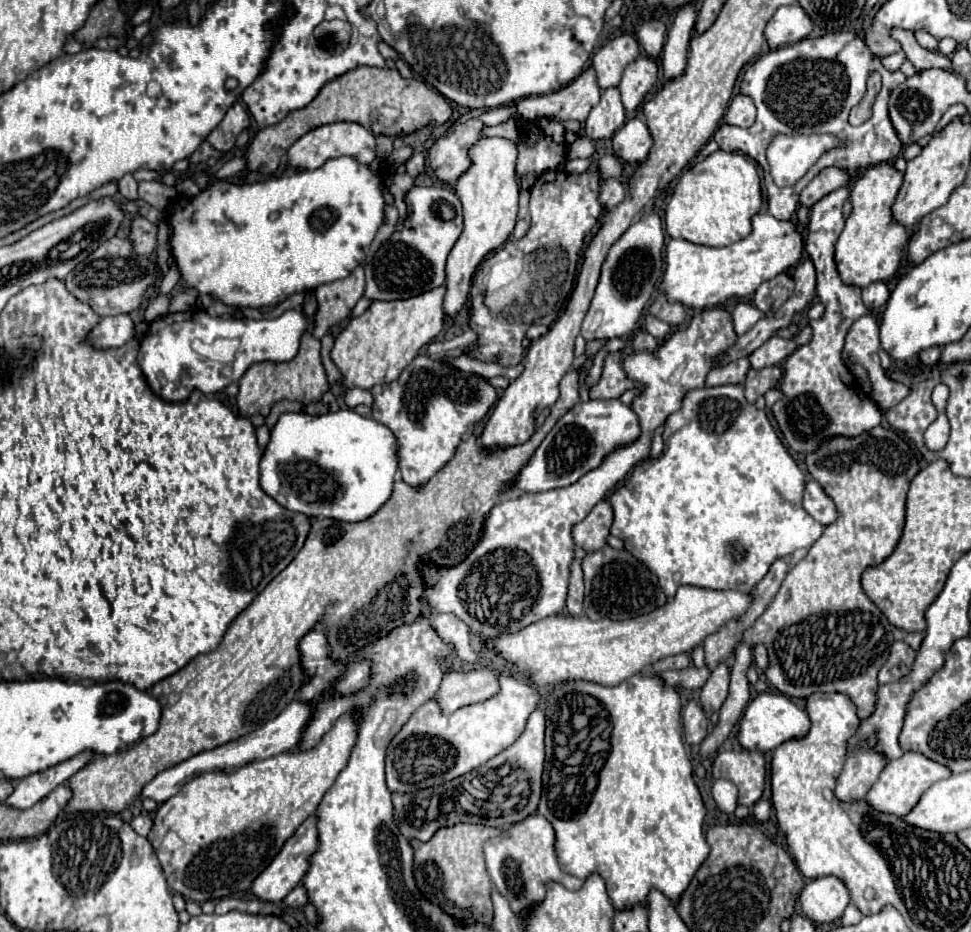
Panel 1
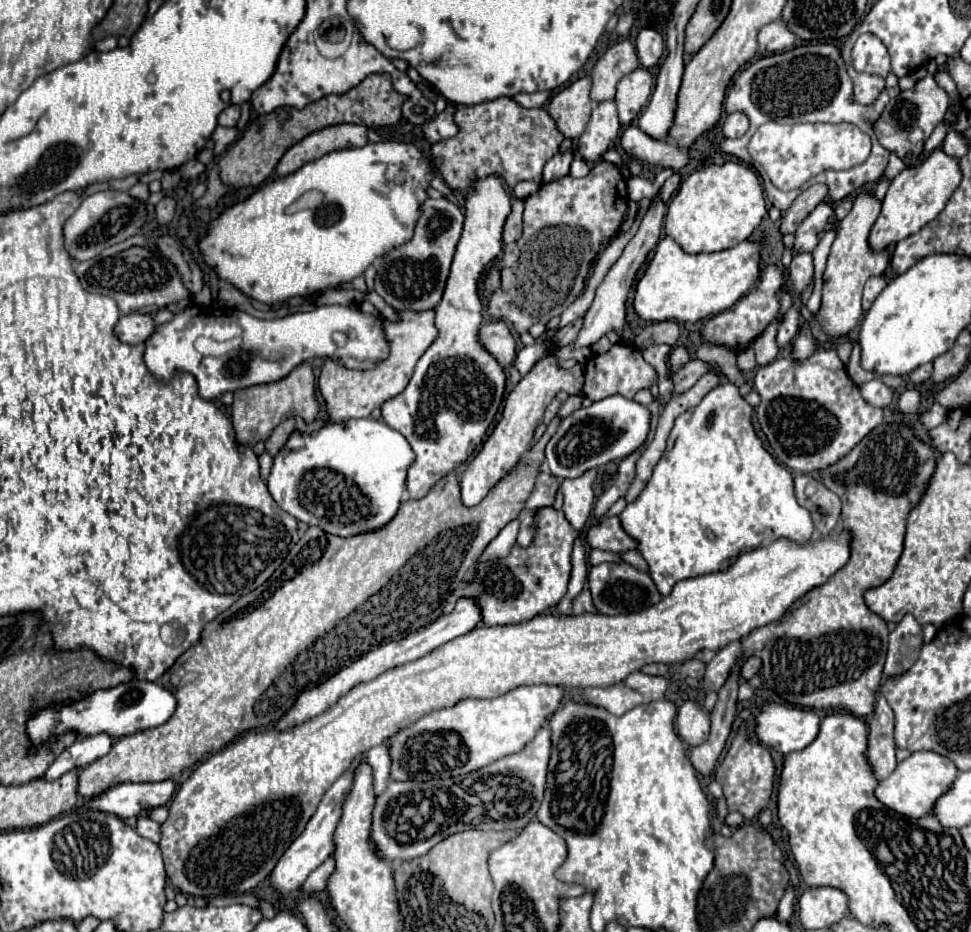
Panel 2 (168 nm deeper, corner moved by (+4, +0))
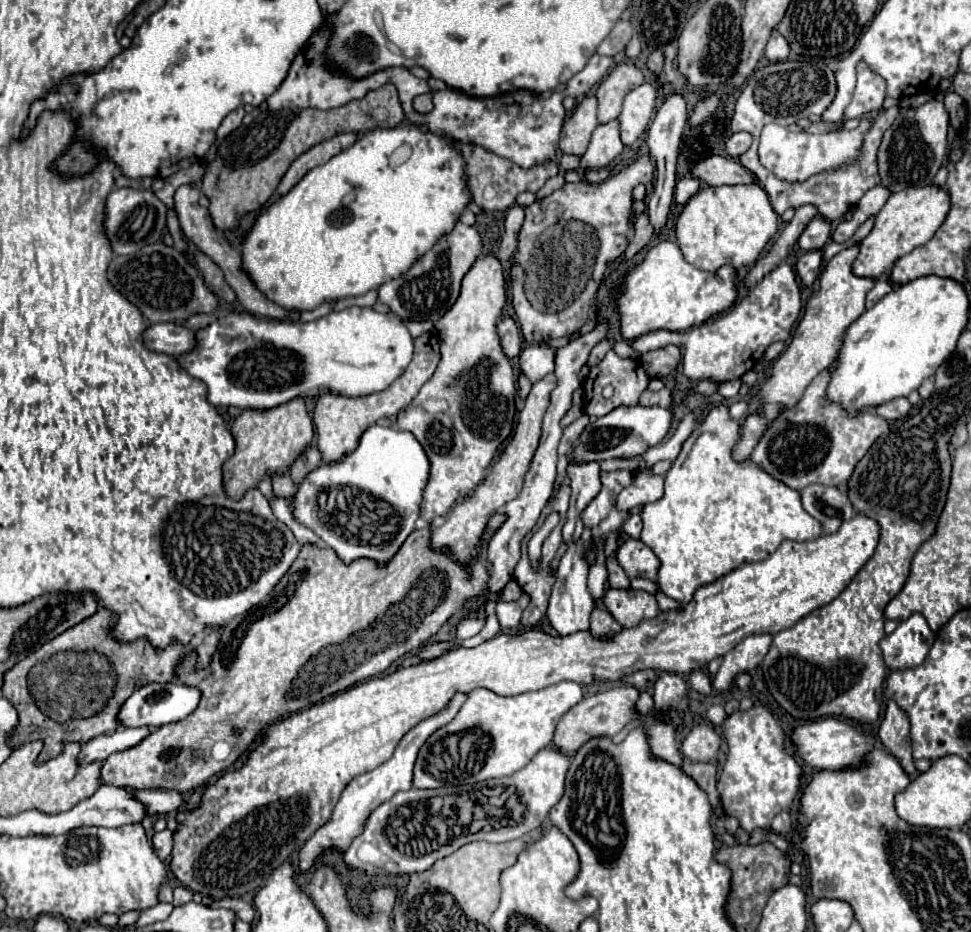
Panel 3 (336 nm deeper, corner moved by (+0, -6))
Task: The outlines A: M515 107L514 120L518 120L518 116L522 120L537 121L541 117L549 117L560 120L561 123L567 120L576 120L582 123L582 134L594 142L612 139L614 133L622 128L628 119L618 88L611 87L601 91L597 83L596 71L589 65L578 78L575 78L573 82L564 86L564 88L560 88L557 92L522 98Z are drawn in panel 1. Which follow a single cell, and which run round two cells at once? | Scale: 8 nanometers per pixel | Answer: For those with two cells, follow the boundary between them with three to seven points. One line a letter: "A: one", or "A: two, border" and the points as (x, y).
A: two, border (601, 91), (597, 103), (589, 111), (582, 124)

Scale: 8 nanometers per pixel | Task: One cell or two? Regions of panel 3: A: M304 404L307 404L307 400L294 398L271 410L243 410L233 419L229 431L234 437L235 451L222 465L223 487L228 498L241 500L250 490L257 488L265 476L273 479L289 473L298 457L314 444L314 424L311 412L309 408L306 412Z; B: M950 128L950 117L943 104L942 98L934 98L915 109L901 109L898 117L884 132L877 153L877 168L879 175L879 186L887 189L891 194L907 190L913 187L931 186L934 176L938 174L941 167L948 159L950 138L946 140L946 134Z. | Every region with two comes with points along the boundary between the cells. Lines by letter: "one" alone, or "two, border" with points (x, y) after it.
A: one
B: one

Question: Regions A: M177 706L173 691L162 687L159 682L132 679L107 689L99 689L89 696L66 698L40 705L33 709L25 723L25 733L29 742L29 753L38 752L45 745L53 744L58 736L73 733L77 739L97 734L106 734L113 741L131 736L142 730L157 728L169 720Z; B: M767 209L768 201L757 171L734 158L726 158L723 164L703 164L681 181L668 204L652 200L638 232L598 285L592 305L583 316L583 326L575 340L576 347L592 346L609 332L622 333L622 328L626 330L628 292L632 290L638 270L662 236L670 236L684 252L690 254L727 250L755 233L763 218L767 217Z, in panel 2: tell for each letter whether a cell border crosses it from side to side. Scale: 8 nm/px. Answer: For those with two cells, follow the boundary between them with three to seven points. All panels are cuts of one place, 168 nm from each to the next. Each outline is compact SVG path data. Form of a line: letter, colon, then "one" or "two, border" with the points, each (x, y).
A: one
B: two, border (667, 204), (666, 213), (662, 220), (663, 235)

